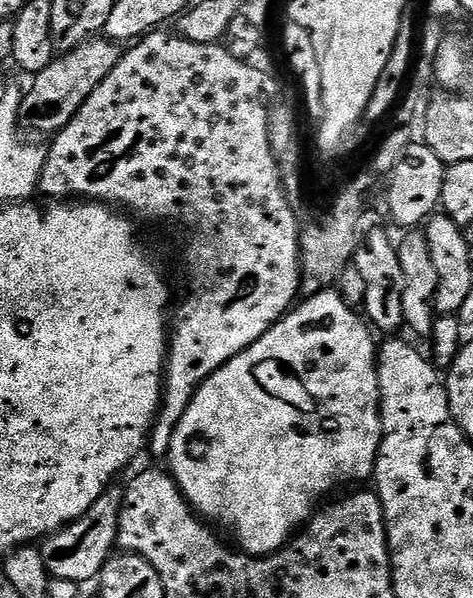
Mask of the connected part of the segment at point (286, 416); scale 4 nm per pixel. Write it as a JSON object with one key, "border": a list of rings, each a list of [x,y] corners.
{"border":[[[335,289],[319,291],[315,295],[306,296],[278,323],[273,324],[257,342],[249,345],[249,349],[245,349],[240,355],[230,359],[224,367],[214,371],[197,388],[190,405],[185,409],[185,417],[181,417],[181,421],[173,433],[171,448],[167,450],[165,459],[166,462],[171,462],[169,470],[171,476],[175,478],[175,484],[181,489],[187,502],[204,520],[210,521],[212,524],[220,523],[225,530],[231,531],[232,537],[236,539],[234,542],[248,555],[260,557],[271,555],[274,551],[279,551],[282,547],[287,546],[296,532],[306,524],[316,508],[320,506],[319,498],[322,495],[329,494],[334,487],[339,487],[342,483],[359,483],[362,479],[370,480],[374,476],[375,462],[383,440],[377,342],[375,343],[374,337],[371,336],[372,328],[365,322],[364,316],[359,311],[358,313],[355,311],[358,310],[352,304],[347,303]]]}

